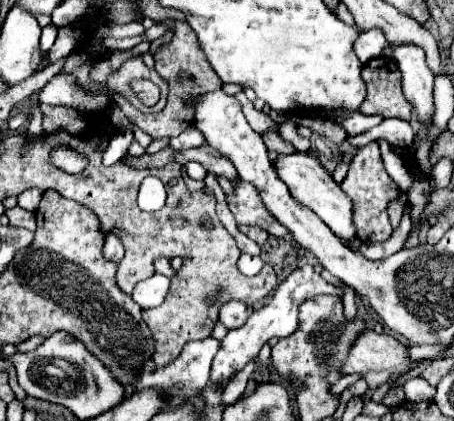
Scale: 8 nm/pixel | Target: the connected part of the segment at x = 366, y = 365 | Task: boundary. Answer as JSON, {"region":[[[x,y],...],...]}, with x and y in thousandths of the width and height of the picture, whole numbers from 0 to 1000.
{"region":[[[802,786],[802,796],[793,796],[793,805],[784,805],[784,815],[775,824],[775,843],[758,862],[753,881],[758,881],[758,891],[771,891],[771,886],[797,891],[813,919],[800,945],[817,945],[819,933],[841,910],[863,910],[863,895],[903,881],[903,867],[907,867],[907,853],[899,843],[899,819],[881,815],[872,800],[863,800],[855,791],[833,796],[824,786]]]}

